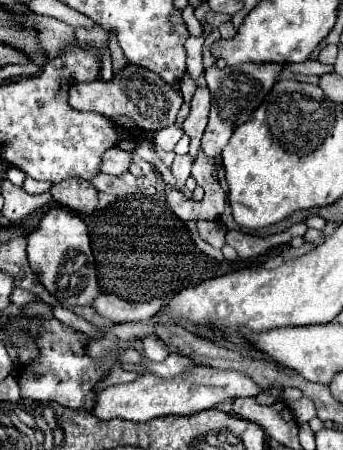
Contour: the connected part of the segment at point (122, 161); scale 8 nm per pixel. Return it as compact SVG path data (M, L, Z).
M110 147L104 155L102 155L102 165L100 165L100 173L108 173L108 175L122 175L128 171L128 165L132 163L130 153L122 151L118 147Z

